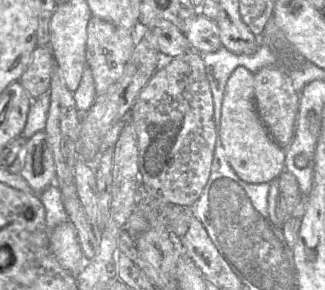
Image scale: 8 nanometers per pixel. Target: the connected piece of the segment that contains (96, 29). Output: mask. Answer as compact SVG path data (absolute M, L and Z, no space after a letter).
M96 16L87 25L86 65L91 69L97 96L102 95L123 74L137 42L138 32L126 30Z

